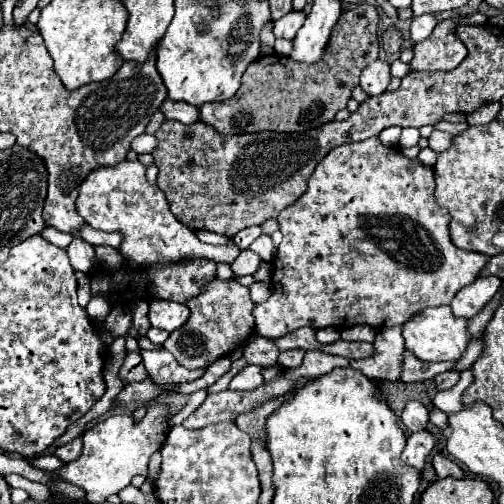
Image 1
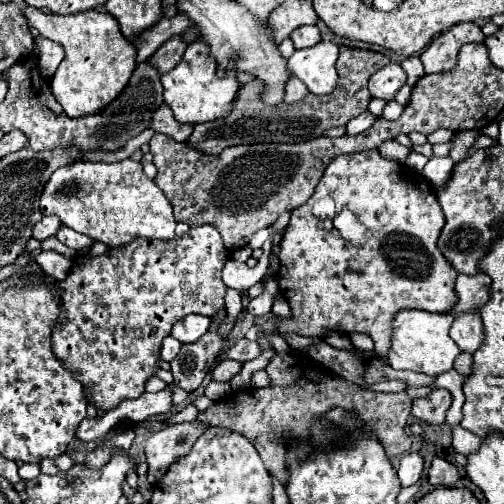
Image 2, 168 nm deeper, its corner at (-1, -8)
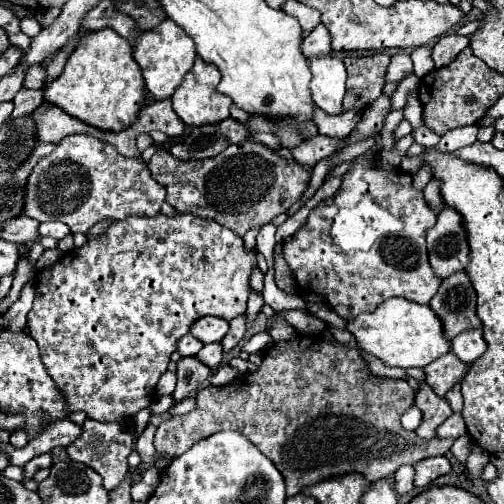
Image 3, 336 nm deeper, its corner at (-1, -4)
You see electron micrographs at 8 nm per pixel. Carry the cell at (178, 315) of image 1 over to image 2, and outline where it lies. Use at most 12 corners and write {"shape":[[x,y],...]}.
{"shape":[[188,314],[172,326],[180,342],[198,340],[210,326],[208,316]]}

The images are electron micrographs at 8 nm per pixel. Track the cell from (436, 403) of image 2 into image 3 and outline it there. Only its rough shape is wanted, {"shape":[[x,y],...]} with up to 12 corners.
{"shape":[[420,384],[416,406],[424,418],[416,434],[436,438],[436,428],[452,414],[446,398]]}

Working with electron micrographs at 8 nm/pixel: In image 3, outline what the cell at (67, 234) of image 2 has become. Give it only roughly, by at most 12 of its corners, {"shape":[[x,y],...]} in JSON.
{"shape":[[60,222],[40,224],[40,236],[60,240],[70,234],[66,224]]}

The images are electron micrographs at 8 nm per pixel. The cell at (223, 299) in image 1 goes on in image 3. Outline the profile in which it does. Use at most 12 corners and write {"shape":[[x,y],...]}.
{"shape":[[196,356],[178,362],[174,402],[182,402],[210,376]]}

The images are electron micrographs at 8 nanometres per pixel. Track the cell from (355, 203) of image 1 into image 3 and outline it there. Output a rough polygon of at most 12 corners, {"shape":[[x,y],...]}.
{"shape":[[368,168],[282,248],[302,292],[356,318],[428,304],[436,214],[412,176]]}

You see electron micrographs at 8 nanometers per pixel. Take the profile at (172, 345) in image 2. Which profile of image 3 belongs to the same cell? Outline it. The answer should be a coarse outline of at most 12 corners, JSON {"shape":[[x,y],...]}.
{"shape":[[192,334],[182,336],[178,352],[182,356],[196,356],[204,344]]}

